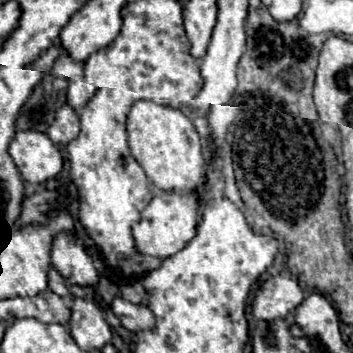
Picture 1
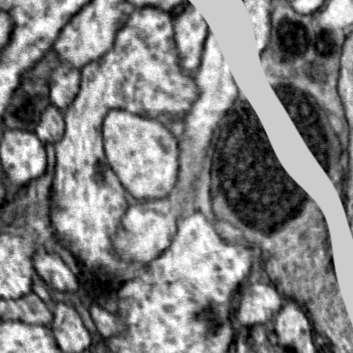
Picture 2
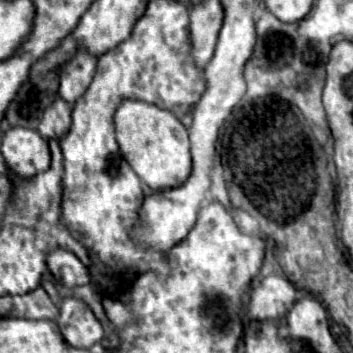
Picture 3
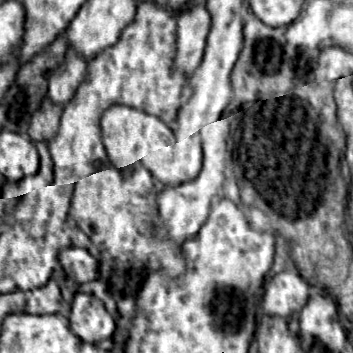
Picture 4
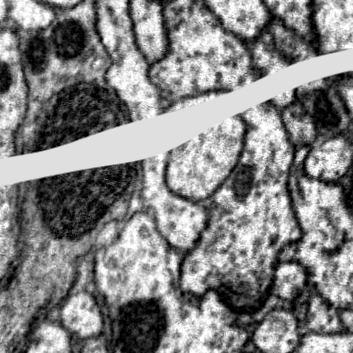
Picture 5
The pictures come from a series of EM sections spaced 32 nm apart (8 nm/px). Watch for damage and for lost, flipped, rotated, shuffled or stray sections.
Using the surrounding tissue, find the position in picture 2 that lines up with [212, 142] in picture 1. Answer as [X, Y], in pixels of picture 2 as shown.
[194, 147]

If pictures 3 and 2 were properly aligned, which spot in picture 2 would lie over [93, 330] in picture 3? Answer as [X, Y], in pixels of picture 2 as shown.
[82, 337]

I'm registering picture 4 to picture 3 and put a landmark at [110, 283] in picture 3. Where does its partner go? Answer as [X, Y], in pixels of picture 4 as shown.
[122, 278]

